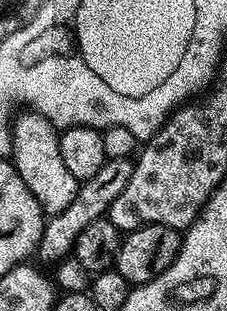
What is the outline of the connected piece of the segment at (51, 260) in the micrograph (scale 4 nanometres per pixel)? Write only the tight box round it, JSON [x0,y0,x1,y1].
[34,158,133,266]

